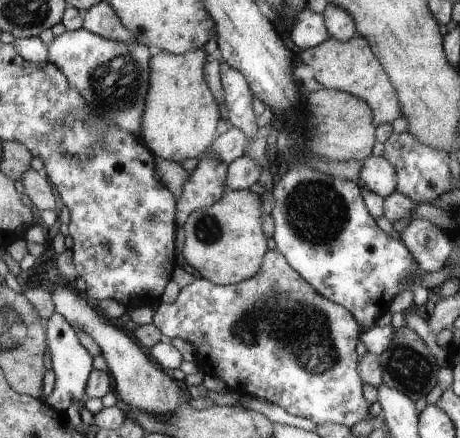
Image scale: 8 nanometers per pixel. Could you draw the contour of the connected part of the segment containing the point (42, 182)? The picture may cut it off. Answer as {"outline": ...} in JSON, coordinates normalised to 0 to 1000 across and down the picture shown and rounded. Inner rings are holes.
{"outline":[[[63,381],[46,409],[46,425],[83,482],[124,479],[120,473],[124,454],[115,445],[115,427],[98,400],[89,400]]]}

